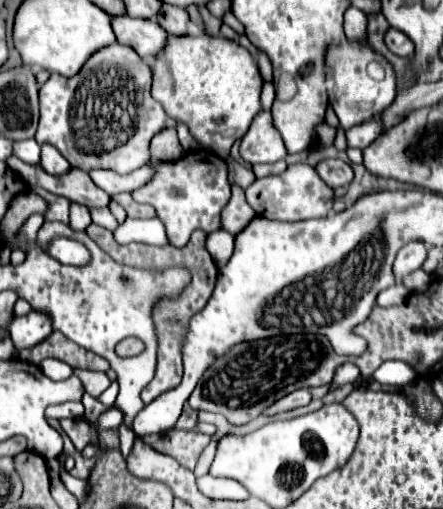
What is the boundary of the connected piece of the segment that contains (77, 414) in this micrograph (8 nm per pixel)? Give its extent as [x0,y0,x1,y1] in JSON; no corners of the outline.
[45,402,84,418]

